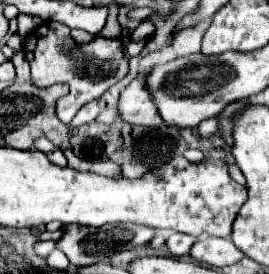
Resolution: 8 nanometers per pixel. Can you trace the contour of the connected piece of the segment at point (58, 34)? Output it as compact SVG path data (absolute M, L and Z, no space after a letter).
M43 22L33 34L29 34L29 38L25 38L23 50L25 58L29 60L29 66L33 62L31 80L35 86L51 86L59 82L69 84L69 94L57 100L57 116L67 126L71 124L73 116L79 112L81 106L99 98L109 86L119 82L129 70L129 64L121 50L121 40L95 36L89 44L77 46L69 36L69 28L57 22Z

